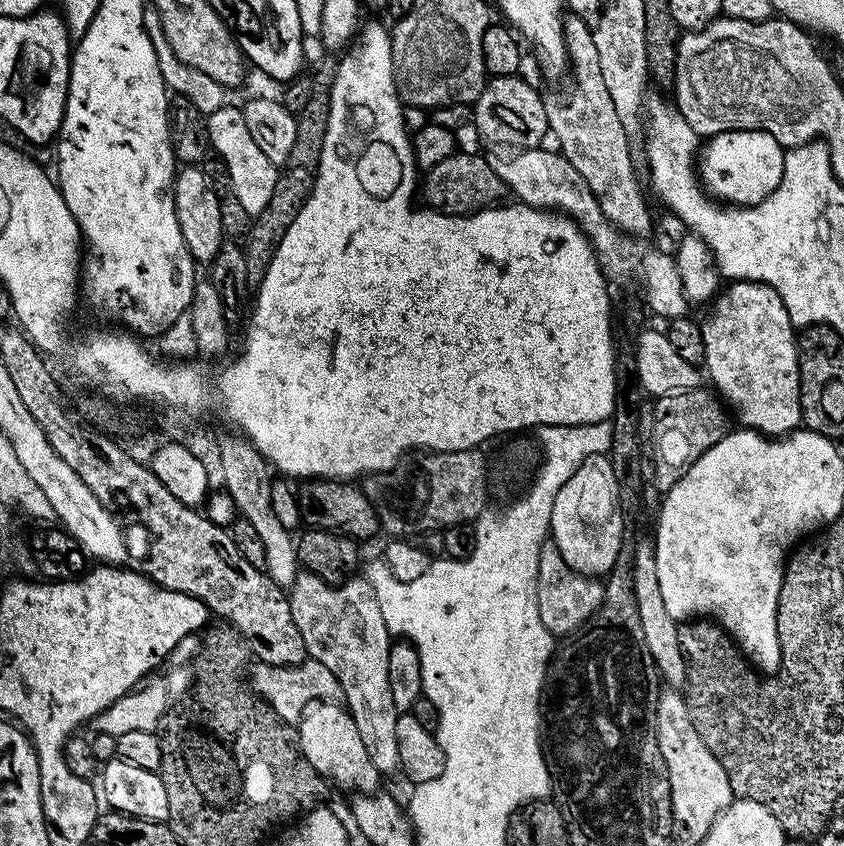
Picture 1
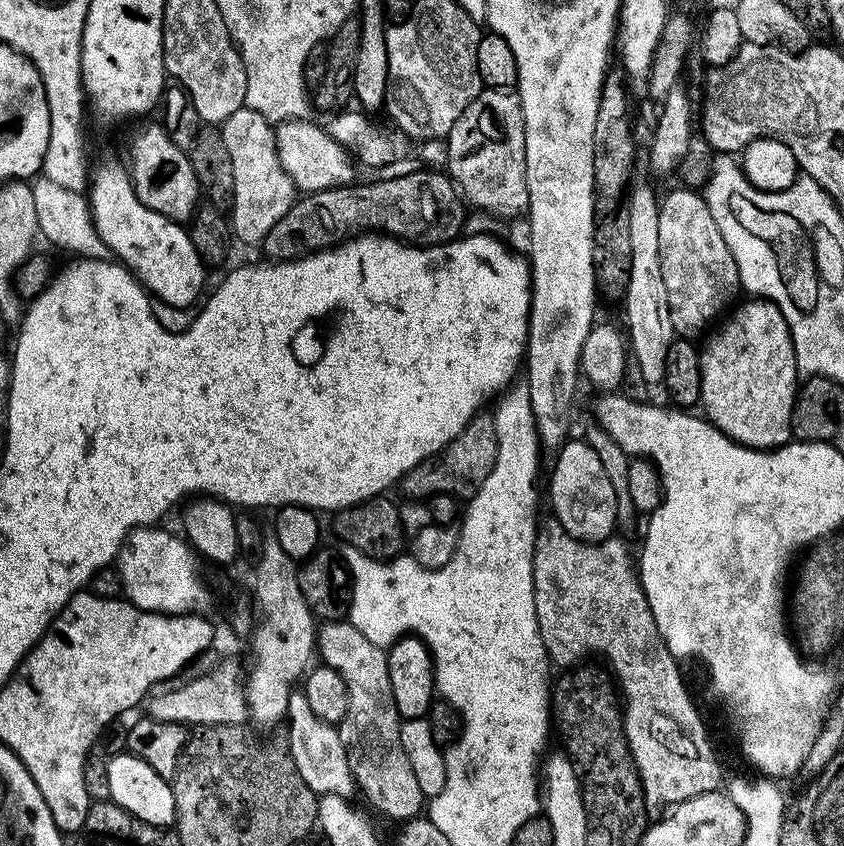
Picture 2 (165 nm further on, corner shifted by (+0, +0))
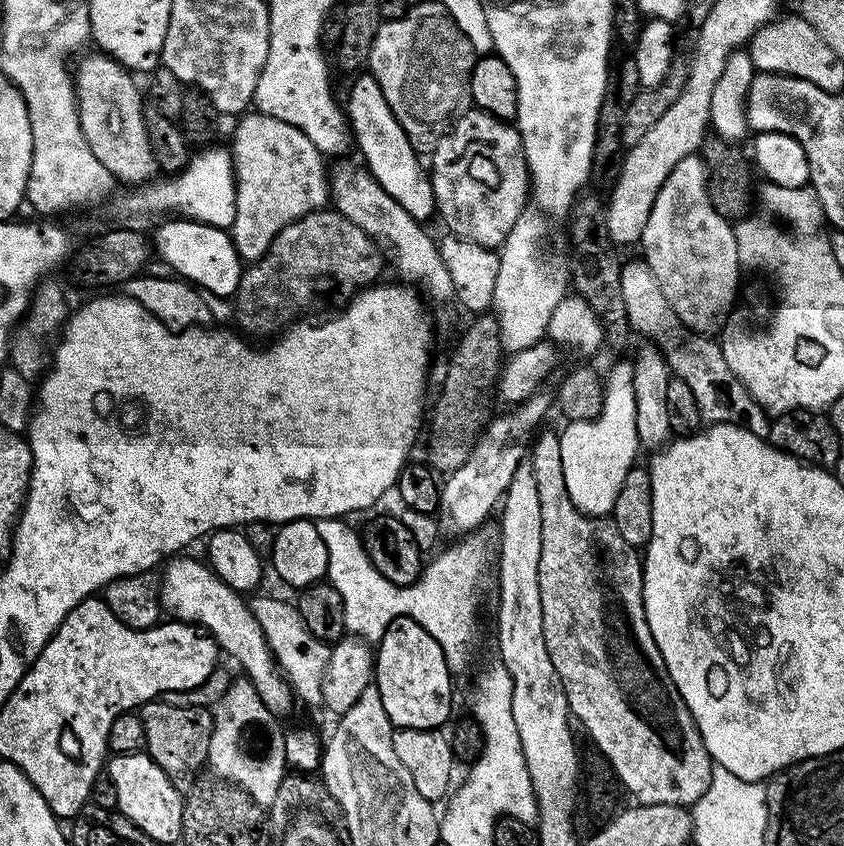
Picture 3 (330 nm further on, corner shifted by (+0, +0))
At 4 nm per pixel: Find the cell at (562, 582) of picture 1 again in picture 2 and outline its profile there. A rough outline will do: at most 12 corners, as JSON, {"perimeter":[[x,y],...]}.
{"perimeter":[[532,547],[553,665],[605,656],[649,813],[721,787],[633,553]]}

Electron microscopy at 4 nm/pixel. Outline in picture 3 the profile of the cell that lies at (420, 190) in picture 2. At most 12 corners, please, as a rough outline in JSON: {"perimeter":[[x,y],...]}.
{"perimeter":[[340,212],[278,230],[241,271],[234,320],[275,337],[319,296],[380,272],[375,240]]}

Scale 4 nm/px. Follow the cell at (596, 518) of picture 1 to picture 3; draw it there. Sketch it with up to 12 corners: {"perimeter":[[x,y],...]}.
{"perimeter":[[633,365],[603,381],[593,420],[560,432],[562,478],[582,514],[607,517],[641,451]]}

